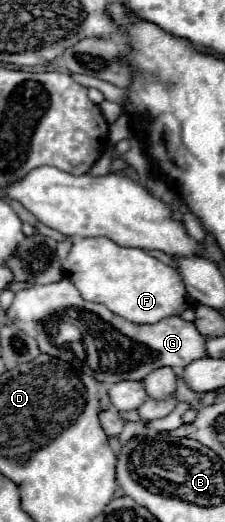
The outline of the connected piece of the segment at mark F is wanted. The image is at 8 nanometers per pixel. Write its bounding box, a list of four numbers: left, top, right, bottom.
[62,237,194,323]

